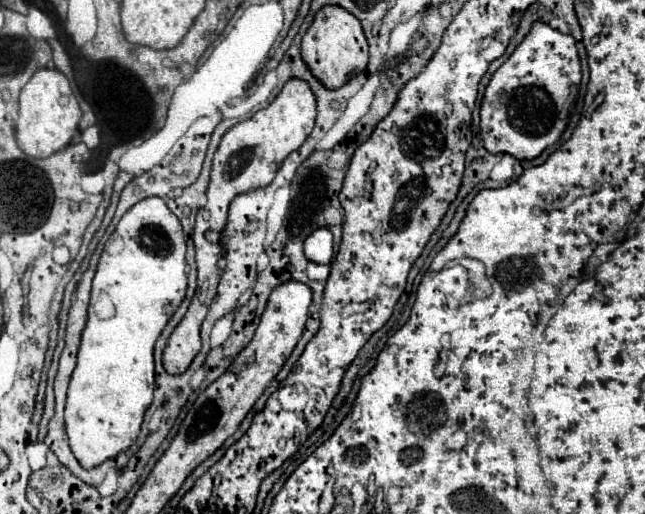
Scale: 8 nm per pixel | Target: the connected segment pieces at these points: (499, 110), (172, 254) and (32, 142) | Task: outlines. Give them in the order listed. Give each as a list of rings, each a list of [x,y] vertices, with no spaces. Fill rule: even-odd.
[[[535,23],[531,33],[523,39],[523,43],[517,45],[513,55],[495,71],[491,77],[483,105],[481,105],[481,137],[483,137],[483,147],[489,153],[507,153],[515,159],[535,159],[541,155],[549,145],[557,143],[561,133],[567,127],[569,115],[563,113],[565,101],[571,93],[573,85],[579,85],[581,81],[581,63],[575,47],[575,39],[571,35],[559,33],[551,29],[545,23]]]
[[[147,197],[135,203],[119,221],[115,233],[107,239],[105,251],[101,255],[95,279],[91,301],[101,293],[107,293],[115,305],[115,315],[109,319],[99,319],[95,313],[89,313],[89,321],[81,335],[81,345],[77,353],[77,367],[73,371],[67,405],[65,405],[65,427],[69,435],[69,447],[81,467],[93,469],[107,459],[125,453],[137,439],[145,411],[153,401],[155,389],[155,363],[153,363],[153,345],[161,335],[163,327],[181,305],[187,291],[185,275],[185,235],[179,219],[169,211],[163,199]]]
[[[39,69],[19,95],[17,119],[17,145],[21,151],[35,159],[47,159],[67,147],[79,129],[81,109],[71,91],[67,77],[57,69]]]

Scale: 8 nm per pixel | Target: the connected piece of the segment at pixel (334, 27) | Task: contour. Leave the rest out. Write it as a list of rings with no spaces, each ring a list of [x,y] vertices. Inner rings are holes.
[[[337,5],[323,7],[315,15],[315,21],[311,23],[309,31],[303,35],[301,57],[307,63],[309,71],[321,83],[325,83],[325,87],[329,89],[343,87],[353,75],[359,75],[361,71],[365,71],[369,61],[369,45],[359,19],[353,17],[349,11],[345,11],[343,7],[337,7]]]

